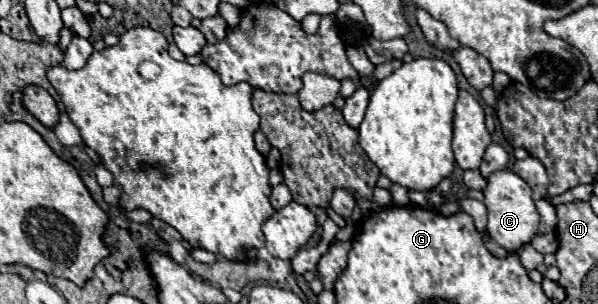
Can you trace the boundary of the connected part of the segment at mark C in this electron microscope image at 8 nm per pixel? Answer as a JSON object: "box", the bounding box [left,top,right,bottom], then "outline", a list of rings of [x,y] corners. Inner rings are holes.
{"box":[484,170,540,252],"outline":[[[512,170],[490,174],[488,186],[484,188],[484,204],[488,208],[488,234],[498,246],[516,252],[520,246],[528,244],[534,238],[540,216],[536,212],[530,186],[518,174],[514,174]]]}

